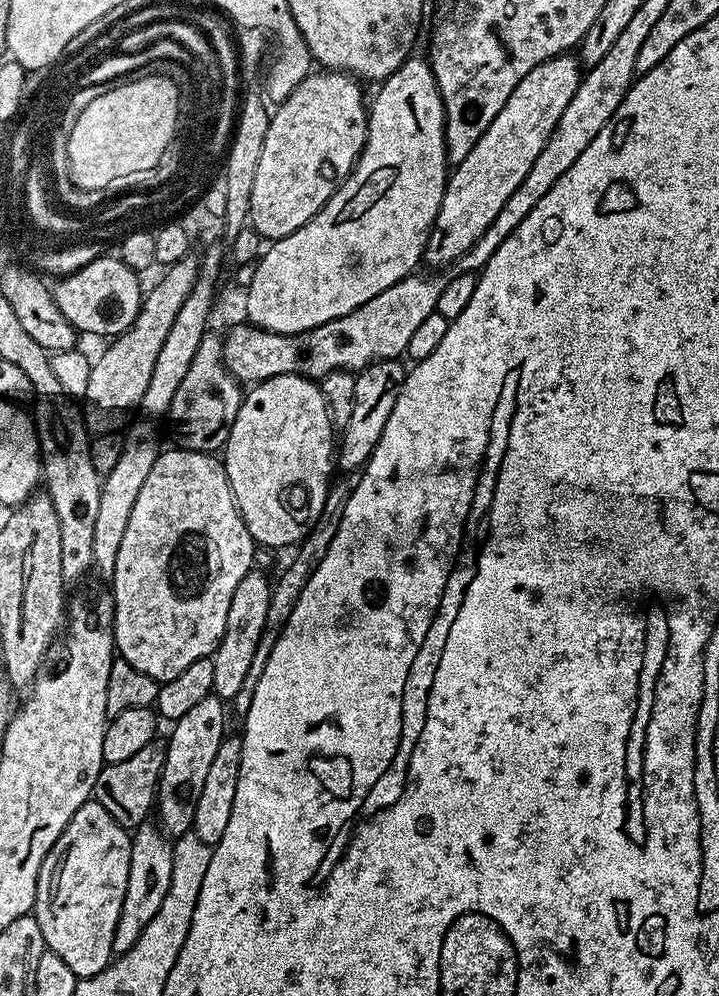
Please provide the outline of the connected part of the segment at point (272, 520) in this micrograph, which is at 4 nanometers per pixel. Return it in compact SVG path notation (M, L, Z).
M275 376L249 387L243 397L237 417L234 418L232 428L229 430L226 443L227 450L228 456L223 457L224 473L228 476L228 481L232 487L232 497L236 499L236 509L240 511L240 517L244 520L246 530L250 530L253 540L261 549L279 550L299 545L304 537L311 532L313 524L320 519L320 512L324 509L325 504L329 503L328 483L332 480L332 468L334 472L334 429L326 406L326 398L322 394L319 383L315 380L309 380L306 376Z

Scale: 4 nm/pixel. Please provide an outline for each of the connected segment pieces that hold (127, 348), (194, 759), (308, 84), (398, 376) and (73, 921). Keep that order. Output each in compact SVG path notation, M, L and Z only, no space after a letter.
M192 254L167 265L160 284L143 297L136 321L115 337L109 343L112 345L90 364L82 397L82 411L89 429L99 429L104 426L99 424L106 423L111 416L116 416L127 408L135 409L139 405L140 399L146 394L146 386L150 386L150 374L154 374L158 350L162 350L162 342L166 342L166 334L170 334L170 326L174 326L174 318L178 318L178 310L182 310L182 302L186 302L198 273L200 262Z
M213 694L202 698L187 714L174 721L174 727L166 736L164 749L164 769L160 775L158 789L158 824L169 837L184 835L194 822L194 810L198 806L198 794L206 783L206 774L218 754L218 746L223 742L225 701Z
M320 70L308 76L271 113L268 129L262 142L262 158L258 158L258 174L254 174L254 190L250 190L248 224L268 242L294 234L310 218L324 209L324 204L348 177L356 163L364 139L368 136L366 100L360 93L361 85L353 77L331 70Z
M399 359L395 360L376 360L372 364L360 369L356 373L356 385L354 386L354 411L350 413L350 422L346 422L346 426L338 436L338 468L344 472L359 473L367 464L368 459L374 454L374 446L378 446L378 438L382 438L382 430L386 430L386 422L390 419L390 410L394 410L394 406L398 402L398 394L404 385L404 377L406 375L405 365L400 365Z
M90 798L85 804L78 806L78 810L62 830L58 842L54 842L50 854L46 854L42 862L34 915L38 927L42 929L45 949L58 954L58 958L62 958L62 962L66 962L66 966L74 970L77 978L98 975L113 959L114 930L118 926L118 914L122 914L122 898L126 898L131 849L132 836L129 829L114 822L114 818L106 814L106 806Z

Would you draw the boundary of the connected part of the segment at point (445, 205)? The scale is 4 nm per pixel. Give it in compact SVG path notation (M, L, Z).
M572 54L555 56L552 60L542 62L514 86L514 94L506 98L506 106L498 110L498 118L490 122L486 134L478 138L474 150L462 158L460 164L451 169L450 175L444 186L442 206L436 215L432 233L428 235L428 246L424 250L424 260L432 264L448 264L459 261L464 253L471 250L476 242L486 233L487 228L494 222L498 212L506 205L506 200L518 189L519 184L530 172L535 158L546 146L551 132L558 126L558 120L566 106L570 106L570 98L574 98L574 90L578 90L582 75L581 65L577 57Z

